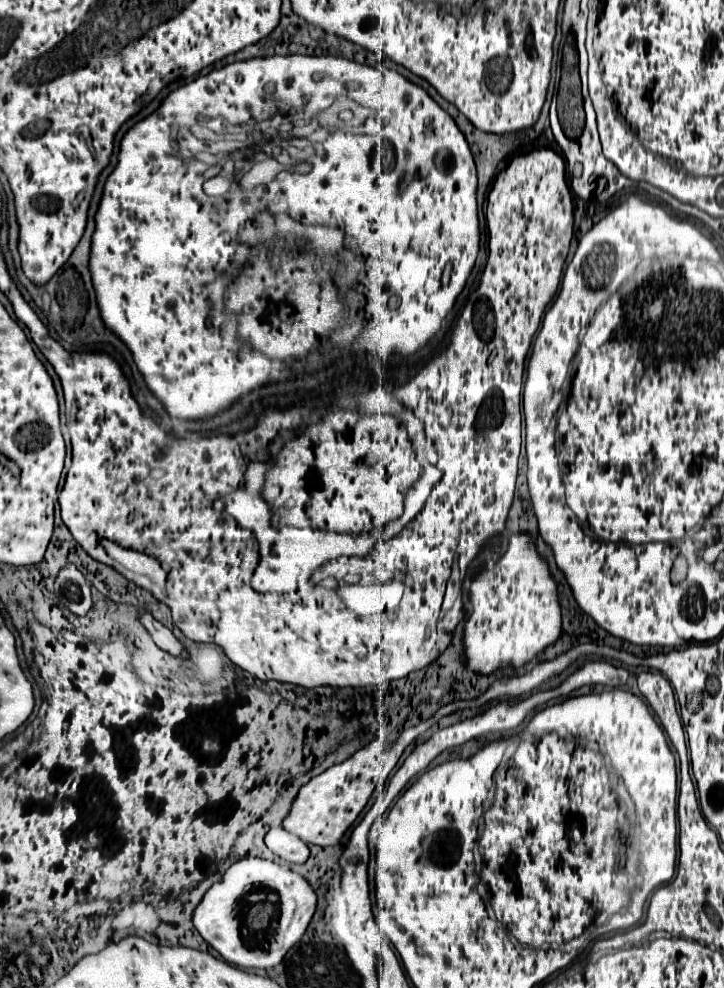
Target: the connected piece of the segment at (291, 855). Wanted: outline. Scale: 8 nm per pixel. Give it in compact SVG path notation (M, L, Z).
M282 827L270 829L266 835L266 847L288 863L304 863L310 857L310 849L300 837L288 833Z

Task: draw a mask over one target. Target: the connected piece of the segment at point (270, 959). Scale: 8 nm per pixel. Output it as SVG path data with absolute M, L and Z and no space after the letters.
M246 857L234 863L220 883L214 883L194 911L194 927L224 961L244 969L276 967L310 925L316 911L316 893L290 867L270 859Z

